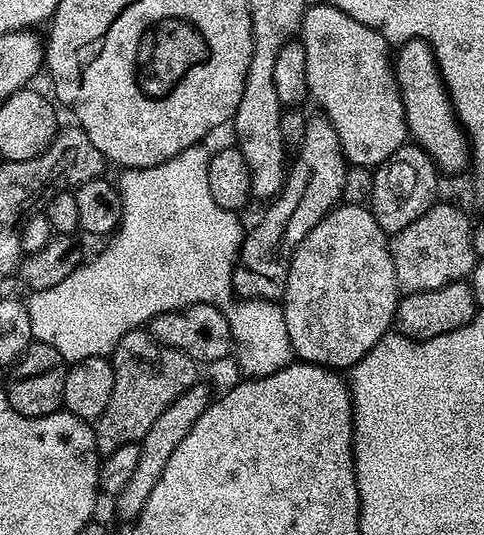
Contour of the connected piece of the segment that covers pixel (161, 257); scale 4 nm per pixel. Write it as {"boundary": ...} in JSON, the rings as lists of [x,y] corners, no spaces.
{"boundary":[[[199,143],[188,147],[180,151],[180,155],[159,165],[122,169],[119,172],[116,188],[122,197],[122,224],[87,265],[79,264],[72,275],[56,283],[56,287],[35,289],[29,294],[30,301],[27,300],[25,306],[28,319],[32,319],[34,341],[56,347],[67,363],[93,357],[109,358],[116,343],[120,343],[128,331],[145,326],[157,314],[183,310],[194,304],[210,304],[225,307],[236,355],[238,353],[238,365],[246,372],[243,374],[247,378],[267,377],[295,360],[281,304],[238,299],[235,305],[226,306],[232,298],[232,278],[244,236],[244,225],[238,222],[239,214],[235,210],[220,207],[220,203],[212,199],[212,191],[208,191],[211,150],[204,146]]]}

